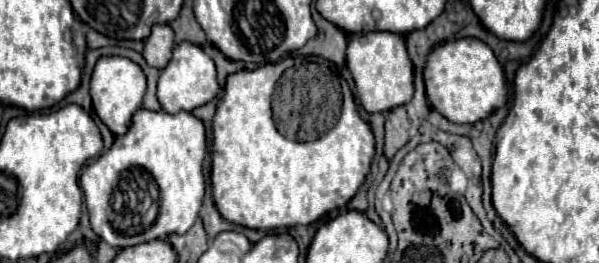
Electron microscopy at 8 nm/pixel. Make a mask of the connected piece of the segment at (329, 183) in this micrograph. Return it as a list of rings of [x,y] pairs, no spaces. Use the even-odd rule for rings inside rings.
[[[288,56],[276,64],[264,64],[254,70],[234,72],[226,80],[224,96],[218,102],[212,122],[214,146],[212,146],[210,180],[212,180],[212,198],[216,202],[216,208],[228,222],[256,230],[292,228],[300,224],[308,226],[316,222],[322,214],[334,210],[336,206],[338,208],[346,206],[348,200],[358,192],[366,174],[370,172],[376,146],[374,132],[370,124],[360,118],[354,96],[346,81],[340,82],[343,95],[341,114],[314,114],[314,138],[318,139],[298,142],[289,140],[278,132],[271,110],[272,94],[282,72],[292,67],[294,63],[294,59]]]

